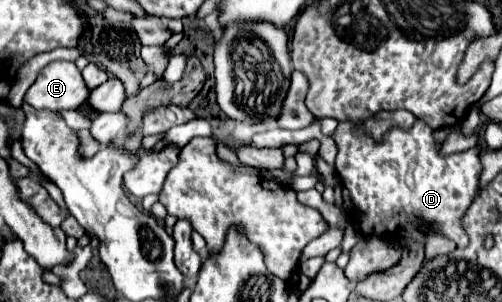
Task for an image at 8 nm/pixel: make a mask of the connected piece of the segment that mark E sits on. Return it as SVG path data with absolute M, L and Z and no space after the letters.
M52 61L26 91L24 101L34 109L78 109L86 103L90 91L84 85L78 67L72 61Z

